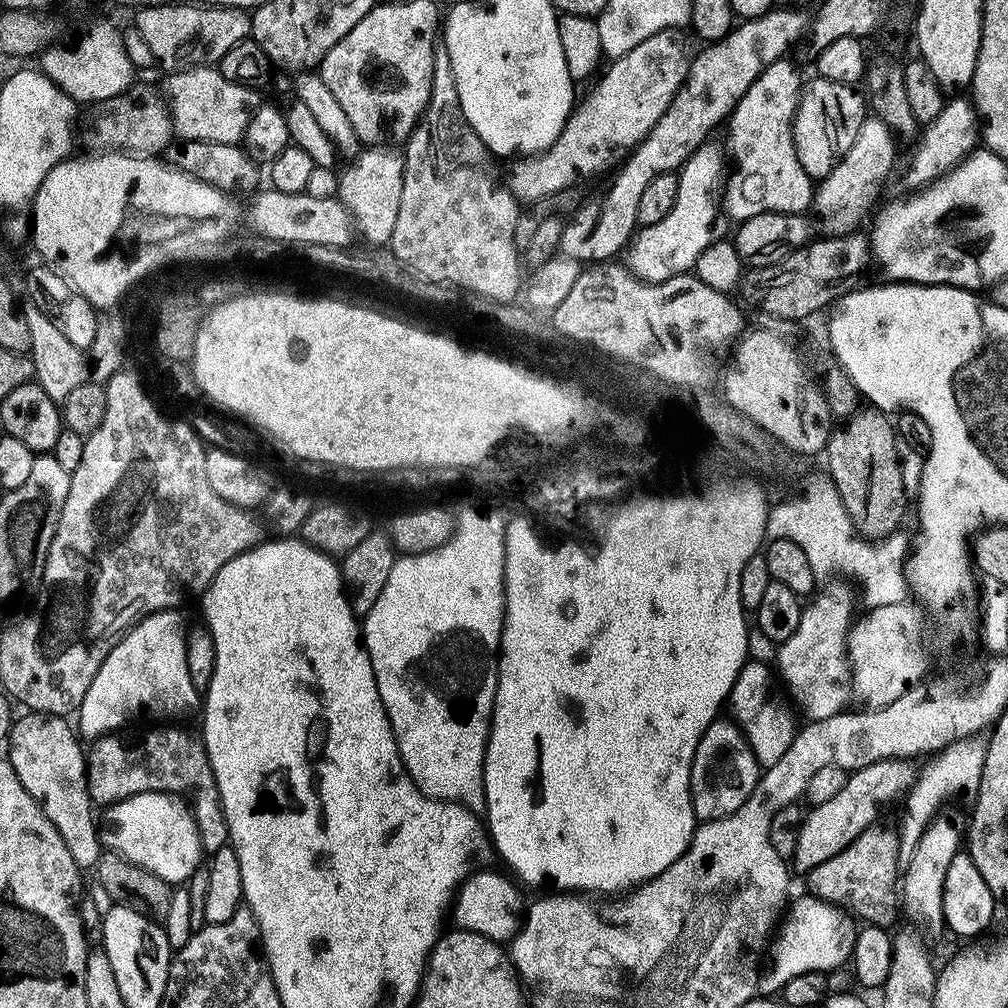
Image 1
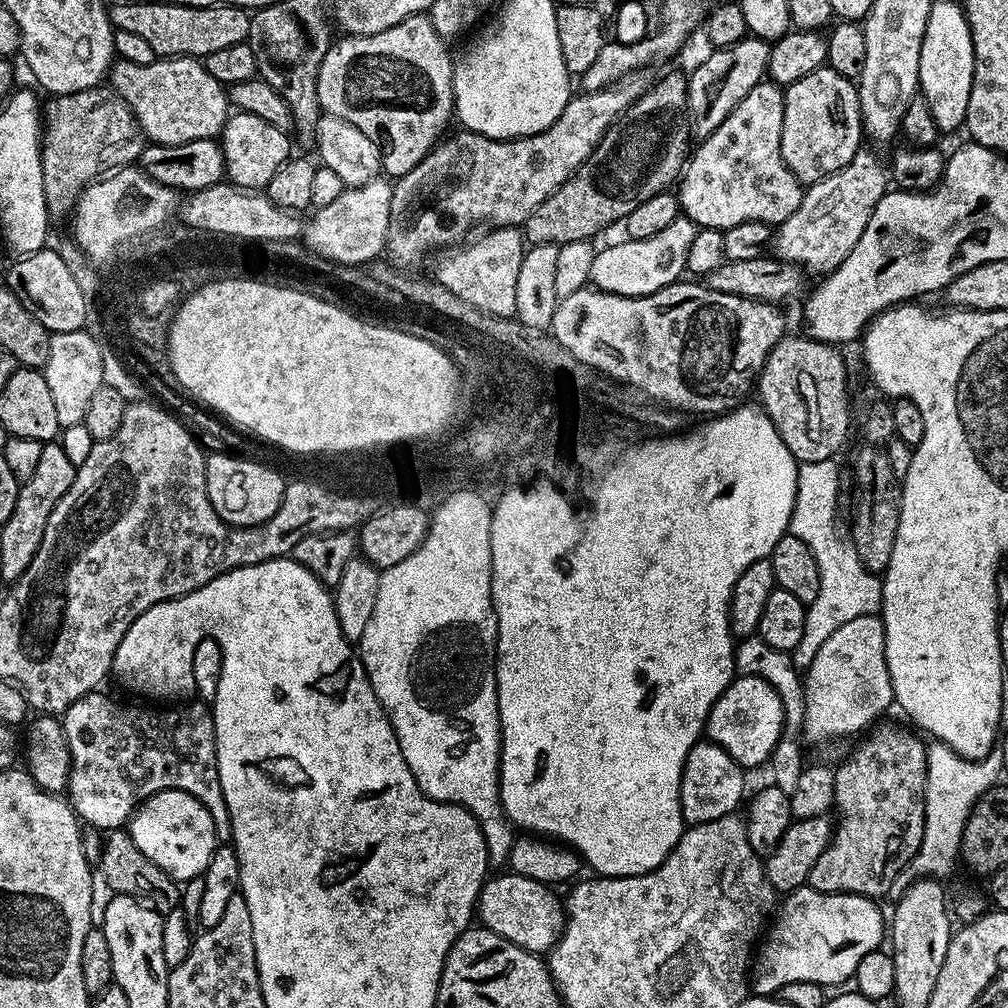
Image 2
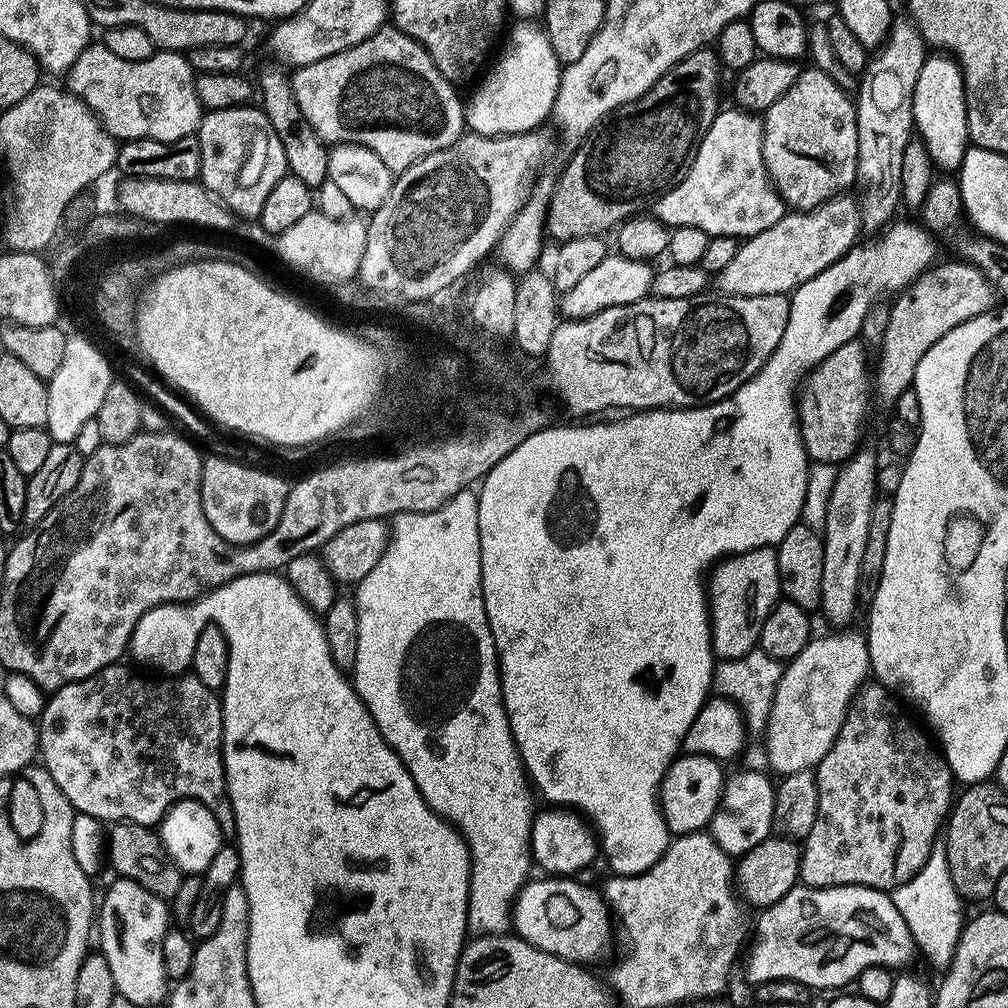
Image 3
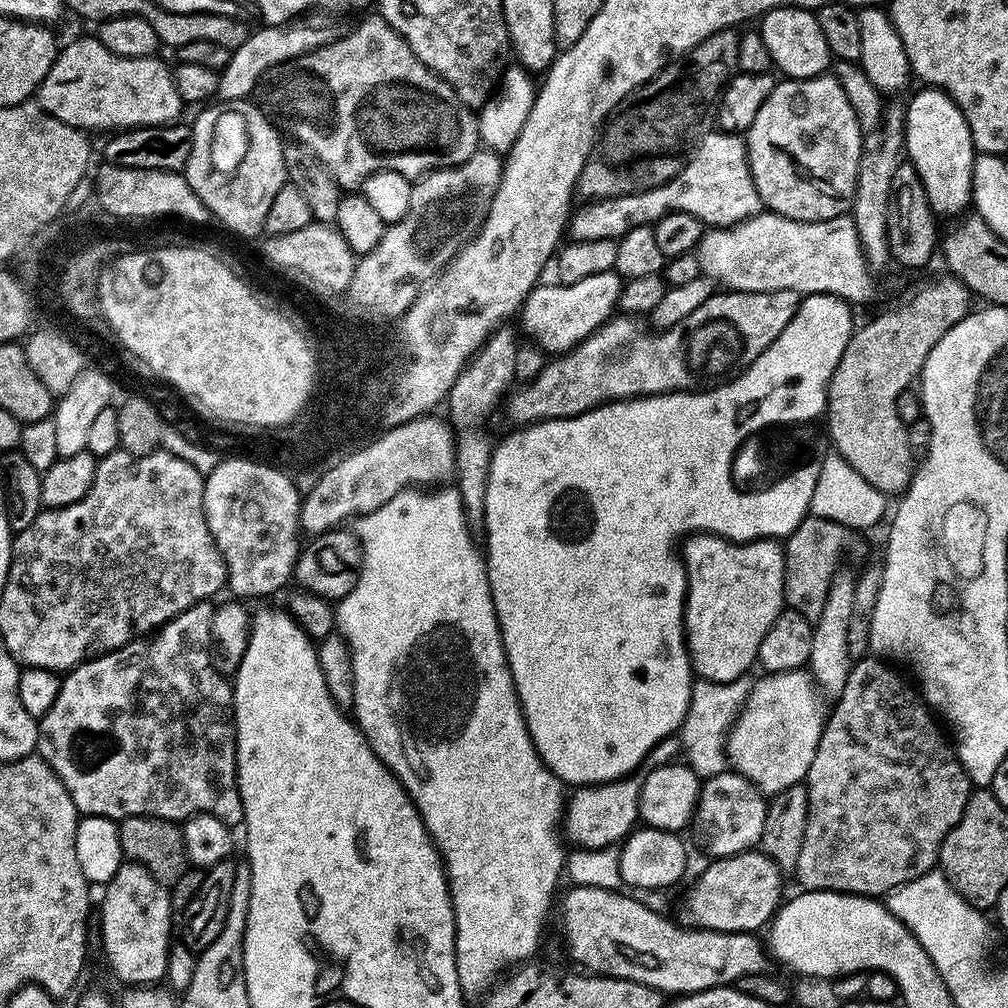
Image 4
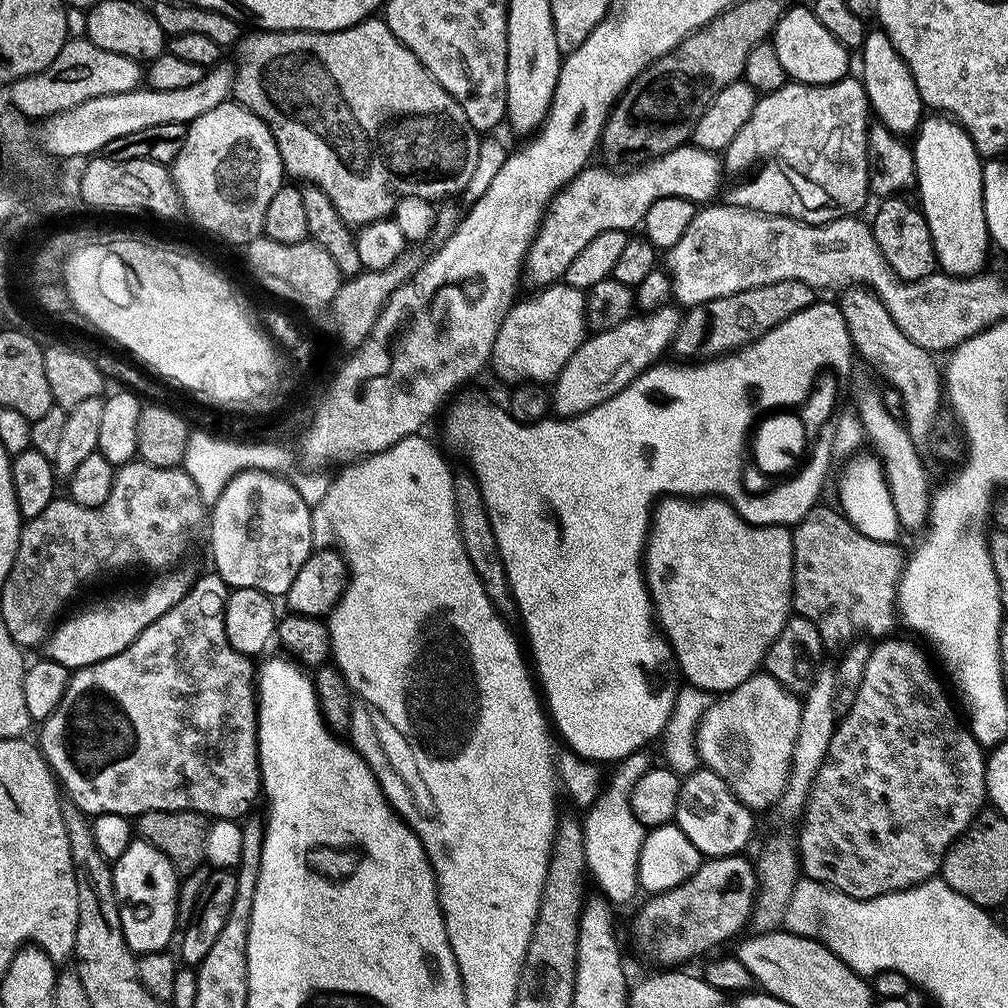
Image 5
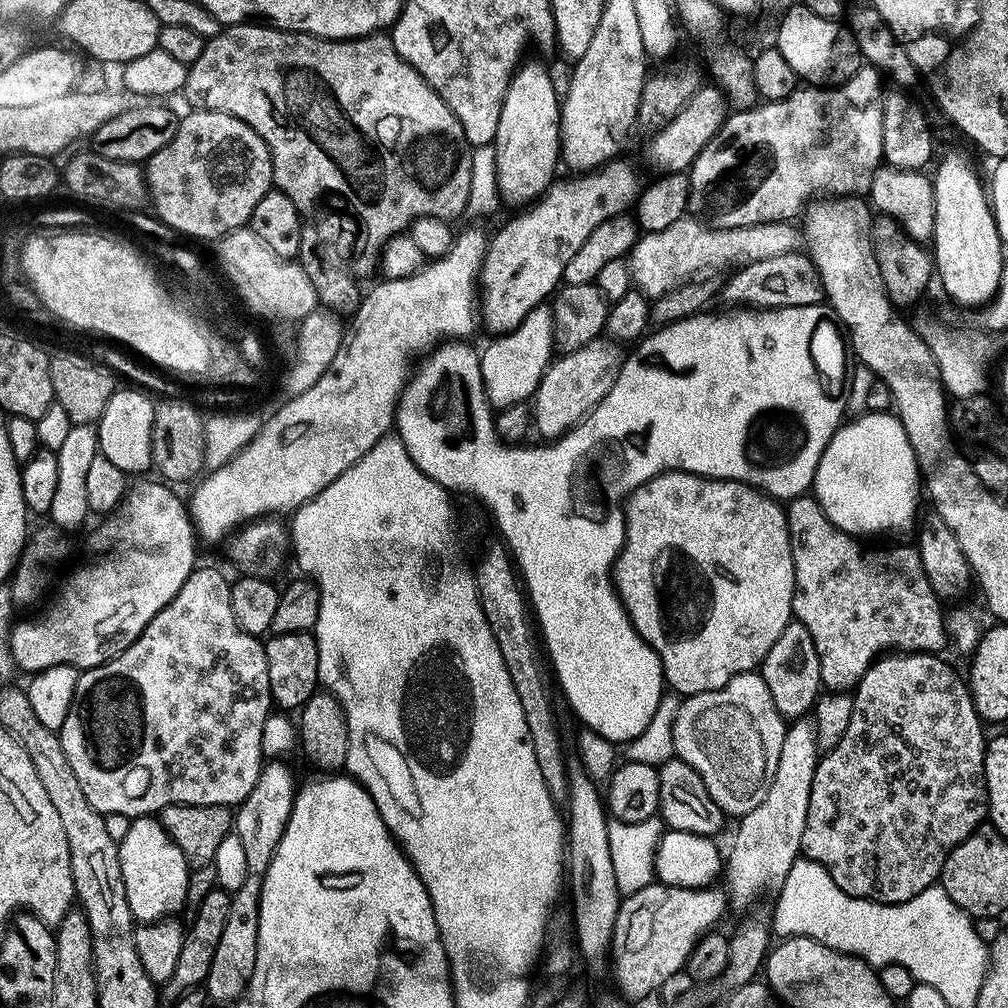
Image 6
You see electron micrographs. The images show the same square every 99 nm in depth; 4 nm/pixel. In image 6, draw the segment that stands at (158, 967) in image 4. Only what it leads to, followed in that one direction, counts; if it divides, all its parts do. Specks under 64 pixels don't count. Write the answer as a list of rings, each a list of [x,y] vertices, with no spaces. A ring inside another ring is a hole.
[[[155,815],[137,816],[131,821],[126,830],[126,838],[120,845],[120,865],[122,866],[122,882],[126,886],[126,902],[130,902],[132,919],[136,922],[152,924],[156,920],[172,918],[177,915],[179,908],[186,905],[186,890],[188,889],[188,873],[190,871],[182,850],[166,834],[166,830]]]

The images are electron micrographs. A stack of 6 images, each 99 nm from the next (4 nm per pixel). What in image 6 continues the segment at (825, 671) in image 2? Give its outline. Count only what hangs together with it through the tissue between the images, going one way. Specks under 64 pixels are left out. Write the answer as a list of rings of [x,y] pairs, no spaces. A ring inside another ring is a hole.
[[[753,670],[730,678],[730,682],[718,690],[687,697],[674,718],[673,746],[675,755],[694,766],[702,782],[706,782],[706,790],[724,814],[741,818],[754,810],[769,790],[769,779],[778,767],[785,729],[785,717],[774,706],[774,698],[770,698],[770,686],[766,686],[759,671]]]

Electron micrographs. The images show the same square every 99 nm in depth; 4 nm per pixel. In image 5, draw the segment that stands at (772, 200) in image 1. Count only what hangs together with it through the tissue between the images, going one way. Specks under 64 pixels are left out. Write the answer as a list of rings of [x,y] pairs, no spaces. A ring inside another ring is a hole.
[[[695,146],[675,148],[631,170],[603,167],[584,168],[548,203],[548,211],[524,256],[522,276],[527,283],[529,280],[536,284],[532,286],[547,286],[563,281],[566,266],[570,266],[598,234],[606,230],[631,233],[639,229],[646,218],[646,210],[650,210],[658,198],[677,196],[693,202],[708,202],[722,188],[721,157]]]

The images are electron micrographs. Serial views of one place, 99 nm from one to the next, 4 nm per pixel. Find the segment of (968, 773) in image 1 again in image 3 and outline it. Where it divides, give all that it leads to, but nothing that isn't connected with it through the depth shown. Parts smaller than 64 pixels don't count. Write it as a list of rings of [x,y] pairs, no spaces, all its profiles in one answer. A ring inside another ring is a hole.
[[[943,847],[933,848],[930,858],[918,870],[918,874],[914,874],[905,884],[891,889],[890,895],[894,906],[908,923],[919,951],[928,955],[928,960],[934,967],[940,968],[939,970],[947,969],[958,946],[966,915],[964,916],[965,905],[962,903],[962,897],[956,892],[954,882],[950,878],[950,866],[946,862]]]

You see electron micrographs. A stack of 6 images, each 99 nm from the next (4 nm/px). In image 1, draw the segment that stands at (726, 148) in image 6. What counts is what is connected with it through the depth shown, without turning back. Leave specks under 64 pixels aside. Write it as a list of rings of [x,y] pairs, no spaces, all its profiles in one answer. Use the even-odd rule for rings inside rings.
[[[812,78],[809,84],[807,81],[803,85],[792,123],[792,137],[798,162],[802,162],[802,170],[806,170],[808,176],[828,176],[832,167],[844,157],[846,150],[854,146],[854,138],[858,138],[858,126],[862,126],[866,115],[865,97],[863,100],[856,91],[851,84],[819,78]]]

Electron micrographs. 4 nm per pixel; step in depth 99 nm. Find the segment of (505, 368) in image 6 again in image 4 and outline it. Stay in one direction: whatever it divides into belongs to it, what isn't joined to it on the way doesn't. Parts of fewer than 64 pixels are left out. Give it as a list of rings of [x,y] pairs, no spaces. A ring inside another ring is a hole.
[[[610,271],[590,274],[590,278],[582,278],[582,282],[573,284],[551,283],[541,282],[532,289],[532,293],[524,300],[524,307],[518,313],[518,321],[520,320],[525,334],[528,335],[525,337],[541,352],[563,354],[613,319],[620,299],[622,280],[615,271]]]

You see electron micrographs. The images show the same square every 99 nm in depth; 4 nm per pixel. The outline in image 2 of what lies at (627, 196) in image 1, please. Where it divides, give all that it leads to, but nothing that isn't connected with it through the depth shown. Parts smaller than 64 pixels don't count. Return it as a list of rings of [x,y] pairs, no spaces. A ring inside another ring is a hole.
[[[747,35],[734,46],[709,51],[709,56],[688,76],[688,106],[686,109],[690,128],[697,137],[714,134],[722,122],[754,90],[754,86],[765,79],[770,58],[769,41],[759,40],[757,36]]]

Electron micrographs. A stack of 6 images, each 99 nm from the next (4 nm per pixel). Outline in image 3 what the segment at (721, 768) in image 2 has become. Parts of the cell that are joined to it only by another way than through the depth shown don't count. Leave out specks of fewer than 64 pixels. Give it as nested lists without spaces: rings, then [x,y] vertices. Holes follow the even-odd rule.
[[[681,755],[672,761],[668,768],[663,782],[660,783],[658,799],[660,802],[660,811],[664,814],[664,821],[668,827],[669,833],[676,836],[685,836],[688,832],[698,832],[707,829],[712,823],[716,807],[720,805],[720,796],[724,793],[724,781],[726,772],[723,772],[721,761],[710,756],[700,755]]]

